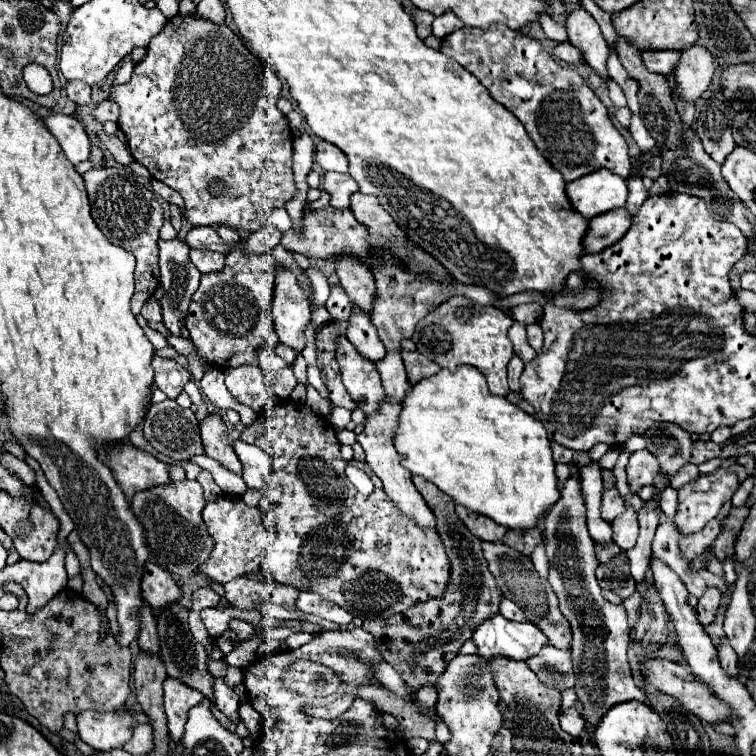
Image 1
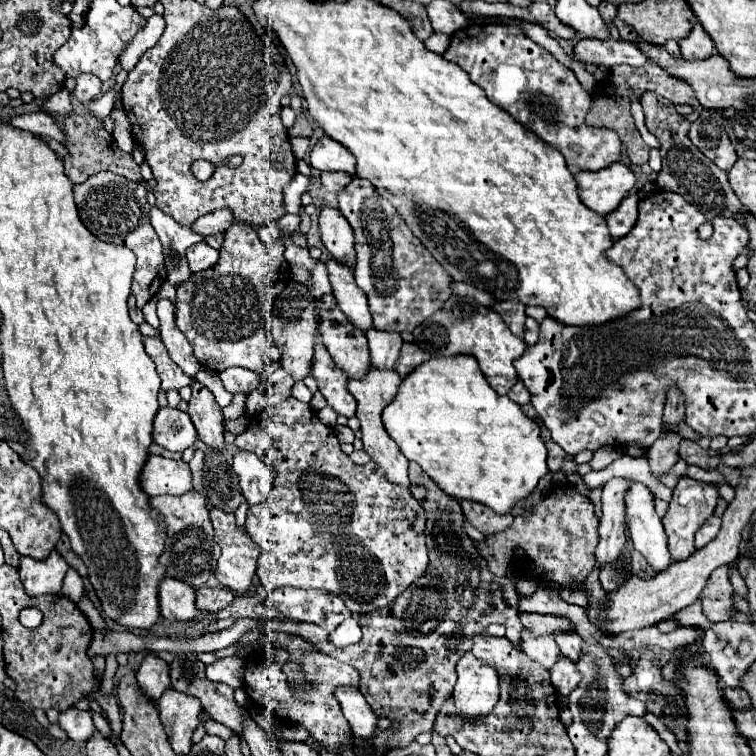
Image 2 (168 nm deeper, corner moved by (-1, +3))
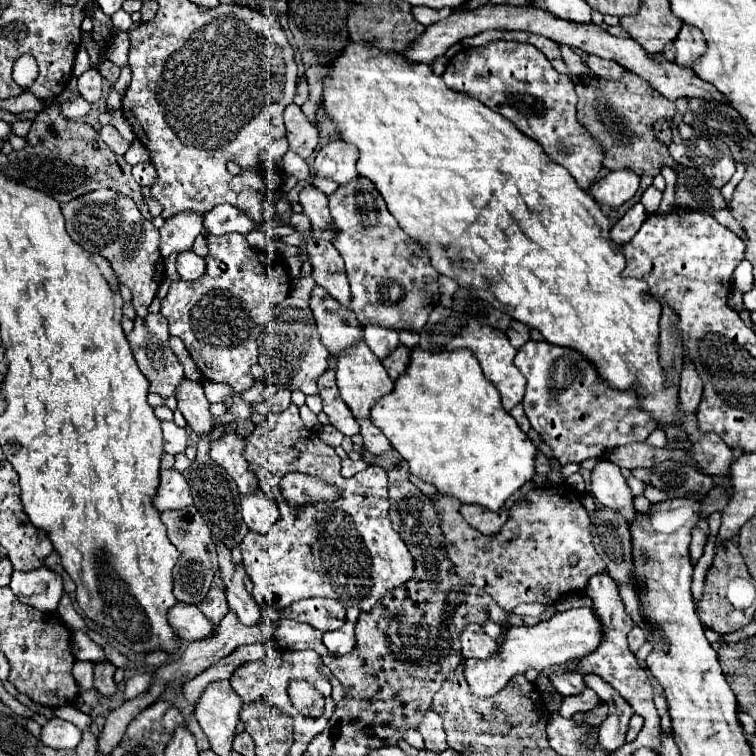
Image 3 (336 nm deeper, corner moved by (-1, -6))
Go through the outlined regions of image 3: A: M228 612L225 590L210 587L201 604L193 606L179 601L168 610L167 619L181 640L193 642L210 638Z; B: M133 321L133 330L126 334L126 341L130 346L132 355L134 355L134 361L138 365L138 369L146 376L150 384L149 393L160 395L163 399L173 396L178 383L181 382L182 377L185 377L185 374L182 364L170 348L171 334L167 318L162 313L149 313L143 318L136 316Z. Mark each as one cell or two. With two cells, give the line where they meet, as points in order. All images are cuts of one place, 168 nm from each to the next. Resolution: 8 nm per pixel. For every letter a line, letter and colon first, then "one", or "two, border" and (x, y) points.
A: two, border (198, 606), (206, 616), (216, 626)
B: one

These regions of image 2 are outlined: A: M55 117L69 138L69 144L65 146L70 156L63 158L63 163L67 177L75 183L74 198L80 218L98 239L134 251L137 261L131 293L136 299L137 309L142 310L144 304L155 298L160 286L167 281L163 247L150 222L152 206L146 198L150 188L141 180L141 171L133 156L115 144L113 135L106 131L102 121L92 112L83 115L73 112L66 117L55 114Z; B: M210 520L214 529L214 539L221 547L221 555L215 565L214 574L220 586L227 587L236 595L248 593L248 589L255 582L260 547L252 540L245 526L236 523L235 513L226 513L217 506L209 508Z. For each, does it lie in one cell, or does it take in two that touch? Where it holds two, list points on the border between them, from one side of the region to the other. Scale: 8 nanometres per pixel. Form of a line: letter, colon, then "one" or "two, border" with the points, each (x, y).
A: two, border (140, 180), (131, 180), (116, 172), (102, 170), (75, 184)
B: one

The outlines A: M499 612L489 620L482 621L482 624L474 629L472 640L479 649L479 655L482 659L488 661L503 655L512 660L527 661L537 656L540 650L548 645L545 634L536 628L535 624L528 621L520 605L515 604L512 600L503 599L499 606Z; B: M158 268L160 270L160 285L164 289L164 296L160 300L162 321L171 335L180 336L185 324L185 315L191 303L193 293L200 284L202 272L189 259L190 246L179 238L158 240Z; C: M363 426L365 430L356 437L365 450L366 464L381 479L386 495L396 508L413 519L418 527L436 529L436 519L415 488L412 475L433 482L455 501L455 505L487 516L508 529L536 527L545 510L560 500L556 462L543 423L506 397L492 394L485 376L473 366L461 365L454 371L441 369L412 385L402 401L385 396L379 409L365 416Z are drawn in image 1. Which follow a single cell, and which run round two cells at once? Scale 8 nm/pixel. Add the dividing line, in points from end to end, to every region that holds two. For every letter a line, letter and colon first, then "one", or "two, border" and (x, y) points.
A: two, border (500, 612), (509, 619), (527, 621)
B: one
C: two, border (400, 401), (400, 412), (392, 433), (392, 444), (401, 457), (400, 463), (412, 474)

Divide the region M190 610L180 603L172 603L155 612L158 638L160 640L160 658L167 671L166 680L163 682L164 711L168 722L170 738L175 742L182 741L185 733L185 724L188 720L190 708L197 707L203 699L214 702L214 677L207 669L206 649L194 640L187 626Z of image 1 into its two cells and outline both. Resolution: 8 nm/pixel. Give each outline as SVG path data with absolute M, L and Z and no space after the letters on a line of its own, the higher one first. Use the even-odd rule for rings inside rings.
M172 603L166 608L156 610L155 617L160 640L160 658L165 665L168 678L181 680L189 688L202 692L205 695L205 699L214 702L214 677L207 669L208 655L200 642L194 640L189 626L187 626L189 613L190 610L186 607L184 608L180 603Z
M166 678L163 682L163 689L168 732L170 738L179 743L185 733L184 727L190 708L197 707L205 699L205 695L175 678Z

